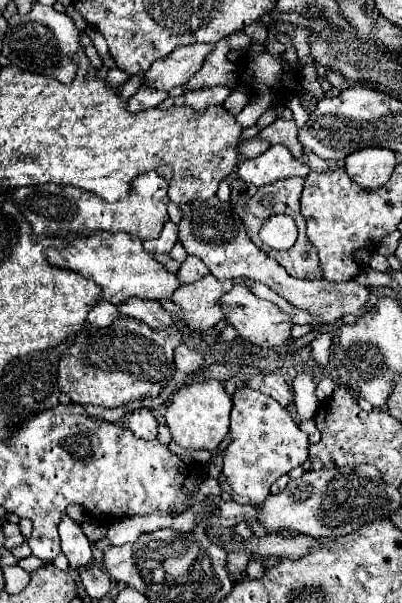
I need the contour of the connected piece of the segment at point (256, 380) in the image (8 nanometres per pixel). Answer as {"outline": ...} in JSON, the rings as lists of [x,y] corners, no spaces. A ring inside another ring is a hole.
{"outline":[[[258,374],[248,382],[248,386],[254,390],[260,390],[262,394],[272,396],[280,404],[292,404],[292,400],[294,400],[290,386],[278,374]]]}

